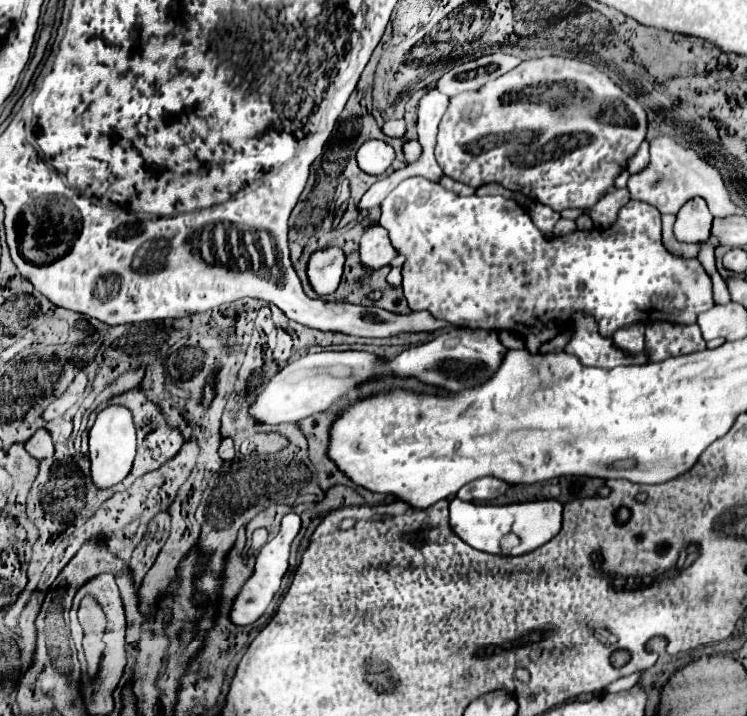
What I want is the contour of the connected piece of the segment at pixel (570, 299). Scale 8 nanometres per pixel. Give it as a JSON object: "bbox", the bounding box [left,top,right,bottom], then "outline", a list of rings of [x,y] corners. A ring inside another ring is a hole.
{"bbox":[379,177,713,353],"outline":[[[411,177],[407,181],[401,181],[391,195],[387,195],[387,199],[381,203],[381,219],[379,225],[383,225],[389,231],[391,243],[395,245],[395,249],[399,249],[401,255],[407,257],[405,265],[403,265],[403,291],[405,291],[405,299],[409,303],[411,311],[429,311],[433,313],[437,319],[449,321],[457,327],[469,327],[469,329],[487,329],[487,331],[501,331],[501,329],[515,329],[525,337],[525,347],[531,349],[531,353],[535,353],[539,349],[541,343],[553,339],[557,335],[559,325],[545,319],[545,323],[541,323],[537,317],[541,317],[541,311],[537,309],[537,305],[585,305],[585,309],[589,313],[595,315],[595,319],[599,321],[599,331],[603,331],[607,337],[613,335],[613,331],[617,331],[619,327],[631,325],[631,323],[647,323],[653,319],[663,319],[663,321],[671,321],[671,323],[683,323],[683,325],[691,325],[695,323],[695,317],[707,309],[711,309],[713,303],[713,295],[711,295],[711,279],[705,273],[705,269],[701,267],[701,263],[697,259],[679,259],[673,257],[661,243],[661,213],[651,207],[649,203],[643,201],[629,201],[621,211],[619,211],[619,219],[613,227],[605,229],[605,231],[575,231],[571,235],[563,235],[563,237],[553,237],[551,241],[543,237],[543,233],[533,225],[529,213],[525,211],[525,207],[521,207],[519,203],[515,203],[513,199],[505,199],[505,197],[479,197],[479,195],[471,195],[471,197],[461,197],[455,195],[451,191],[447,191],[445,187],[441,187],[439,183],[431,183],[423,177]]]}

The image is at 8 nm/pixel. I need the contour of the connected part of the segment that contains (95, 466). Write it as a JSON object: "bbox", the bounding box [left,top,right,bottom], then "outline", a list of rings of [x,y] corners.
{"bbox":[89,407,135,491],"outline":[[[107,407],[97,415],[95,425],[89,431],[89,461],[91,461],[91,483],[97,491],[105,491],[121,483],[133,465],[135,457],[135,427],[131,413],[125,407]]]}

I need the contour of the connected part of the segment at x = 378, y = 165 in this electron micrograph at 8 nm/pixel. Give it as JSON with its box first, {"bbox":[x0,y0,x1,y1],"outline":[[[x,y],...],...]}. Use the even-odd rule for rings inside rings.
{"bbox":[357,139,395,175],"outline":[[[367,139],[359,151],[357,151],[357,163],[359,167],[369,175],[381,175],[387,171],[387,167],[393,163],[395,151],[377,139]]]}

